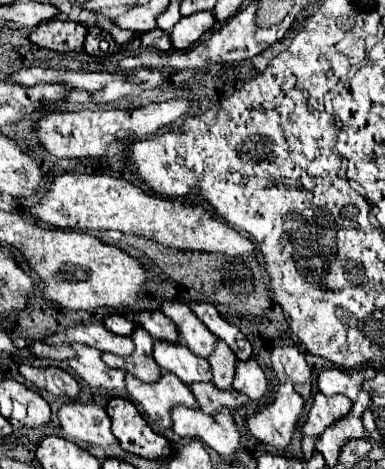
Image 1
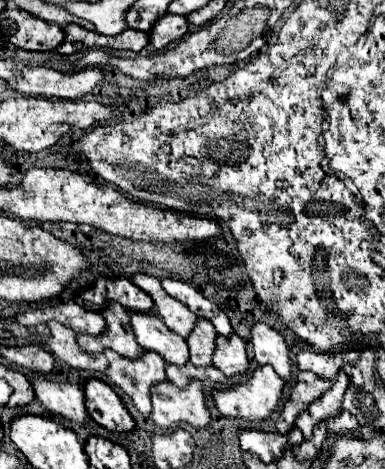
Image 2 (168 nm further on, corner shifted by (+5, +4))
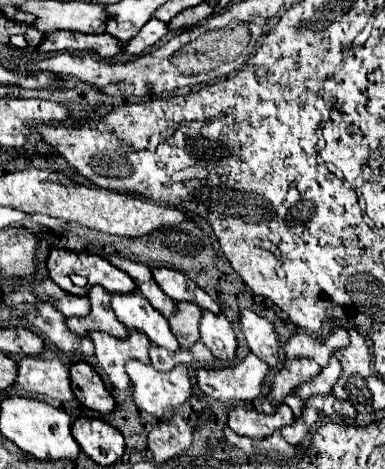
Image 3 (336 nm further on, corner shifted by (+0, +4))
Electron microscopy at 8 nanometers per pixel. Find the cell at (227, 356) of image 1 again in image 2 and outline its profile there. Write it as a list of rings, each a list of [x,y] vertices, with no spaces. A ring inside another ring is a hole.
[[[198,318],[192,334],[186,338],[188,350],[190,350],[190,362],[194,366],[208,366],[212,364],[212,354],[214,354],[214,342],[216,342],[216,328],[212,326],[210,320]]]

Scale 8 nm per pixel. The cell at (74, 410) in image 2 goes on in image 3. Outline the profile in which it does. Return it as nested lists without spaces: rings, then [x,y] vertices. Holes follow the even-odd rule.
[[[39,356],[21,358],[17,384],[33,396],[57,398],[63,404],[75,400],[69,370],[59,358],[39,358]]]

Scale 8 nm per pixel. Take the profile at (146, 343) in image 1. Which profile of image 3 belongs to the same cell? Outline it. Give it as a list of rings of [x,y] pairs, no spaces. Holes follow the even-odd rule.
[[[93,288],[89,290],[89,302],[91,302],[91,314],[85,318],[69,318],[67,326],[77,336],[89,336],[89,332],[105,332],[113,338],[125,340],[129,338],[129,330],[125,324],[121,324],[111,308],[111,294],[105,292],[105,288]]]

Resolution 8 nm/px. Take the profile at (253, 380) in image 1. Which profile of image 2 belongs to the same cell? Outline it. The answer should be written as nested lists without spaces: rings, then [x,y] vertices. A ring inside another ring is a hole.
[[[238,334],[232,336],[216,336],[216,348],[212,356],[212,364],[224,372],[224,376],[236,376],[246,372],[248,356],[244,350],[244,342]]]

